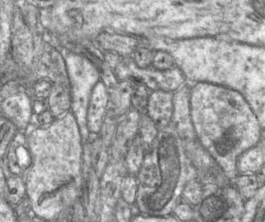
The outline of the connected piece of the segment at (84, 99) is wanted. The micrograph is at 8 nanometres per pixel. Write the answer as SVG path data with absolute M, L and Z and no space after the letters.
M48 32L46 39L65 60L70 81L71 112L76 117L83 145L93 141L97 134L92 134L88 129L87 113L92 90L97 82L101 81L100 71L84 55L75 54L59 45L57 37Z

